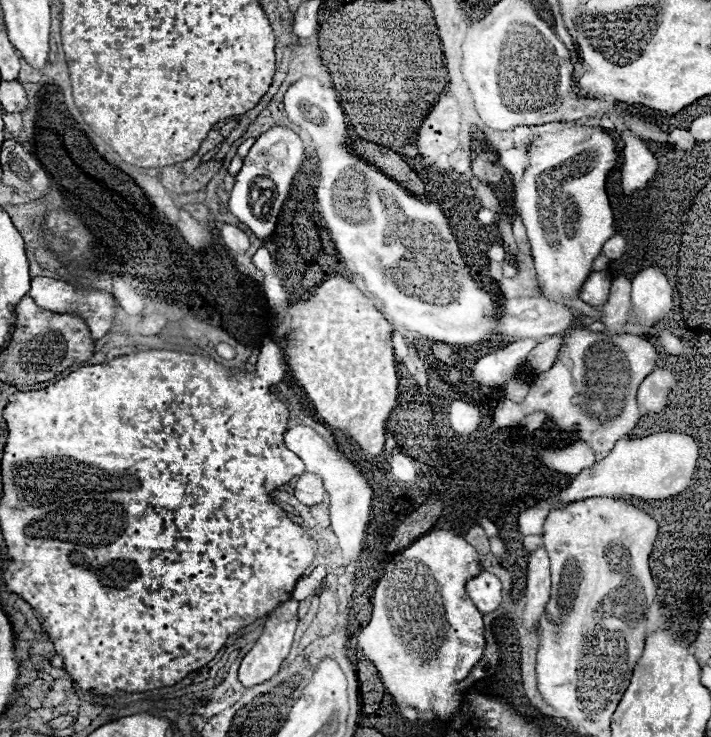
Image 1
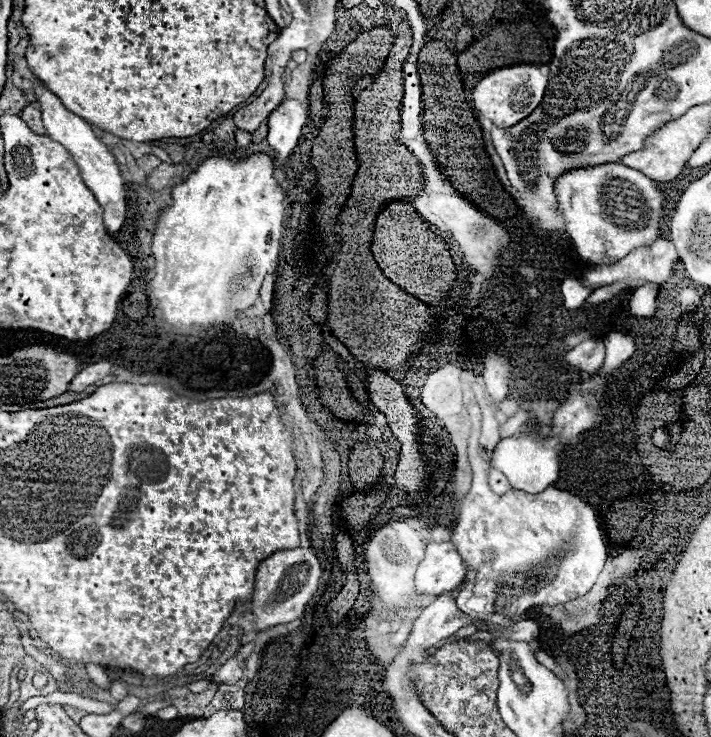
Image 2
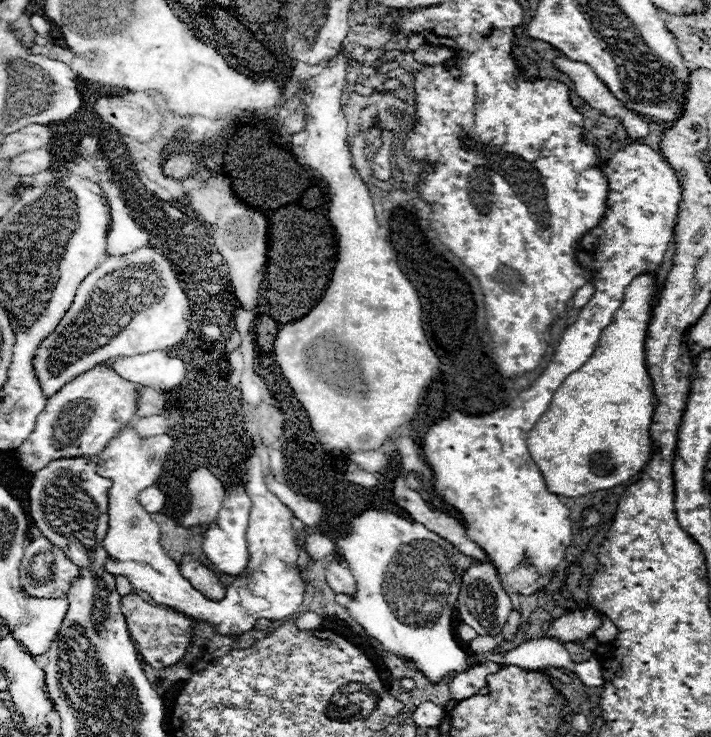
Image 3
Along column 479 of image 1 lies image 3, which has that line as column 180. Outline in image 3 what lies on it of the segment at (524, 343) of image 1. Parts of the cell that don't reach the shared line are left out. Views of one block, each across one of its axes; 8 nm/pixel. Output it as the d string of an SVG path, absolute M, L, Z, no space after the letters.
M146 352L136 356L124 356L110 362L110 368L142 386L150 386L156 390L168 390L178 386L186 376L186 366L178 358L170 358L164 352Z

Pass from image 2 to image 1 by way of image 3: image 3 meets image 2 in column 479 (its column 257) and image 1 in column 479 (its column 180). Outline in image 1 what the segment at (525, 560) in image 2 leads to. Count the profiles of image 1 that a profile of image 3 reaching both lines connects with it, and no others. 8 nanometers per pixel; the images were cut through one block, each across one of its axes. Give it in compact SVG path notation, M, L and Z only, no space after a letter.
M480 572L466 584L466 590L482 614L494 612L502 602L500 580L490 572Z

